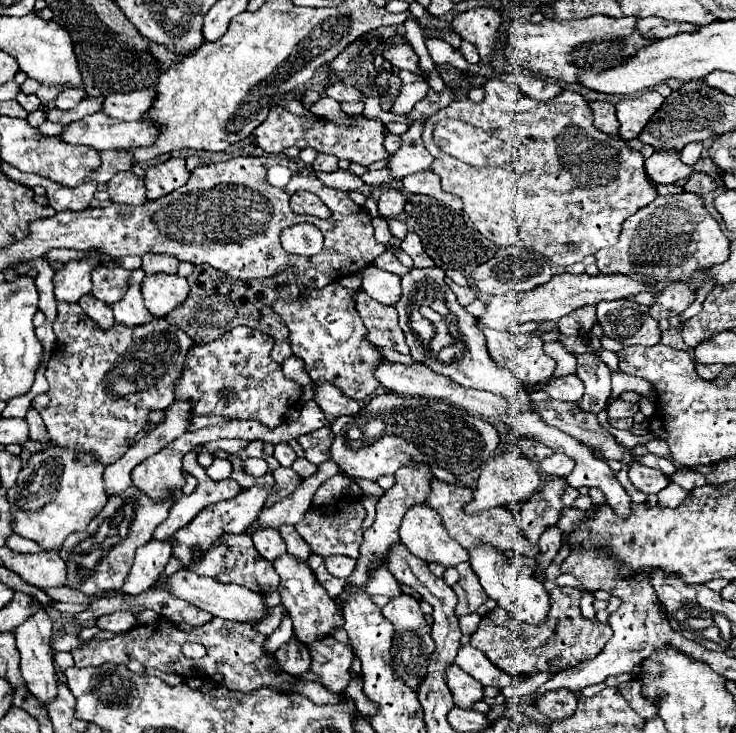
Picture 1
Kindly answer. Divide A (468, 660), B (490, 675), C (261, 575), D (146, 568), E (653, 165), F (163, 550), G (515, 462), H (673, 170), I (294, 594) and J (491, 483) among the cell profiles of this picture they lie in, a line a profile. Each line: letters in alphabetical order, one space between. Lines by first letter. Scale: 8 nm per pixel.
A B
C
D F
E H
G J
I

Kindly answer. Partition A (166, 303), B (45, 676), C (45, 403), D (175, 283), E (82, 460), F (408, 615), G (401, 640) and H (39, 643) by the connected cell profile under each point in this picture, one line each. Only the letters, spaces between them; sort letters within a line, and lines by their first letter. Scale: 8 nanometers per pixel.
A D
B H
C
E
F G

